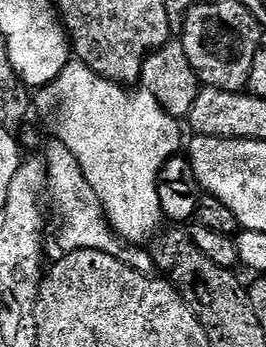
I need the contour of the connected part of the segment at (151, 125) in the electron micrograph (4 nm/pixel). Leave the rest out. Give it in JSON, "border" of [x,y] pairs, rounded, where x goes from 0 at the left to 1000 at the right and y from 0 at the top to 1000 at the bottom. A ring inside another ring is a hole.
{"border":[[[267,173],[218,225],[162,248],[173,251],[135,271],[139,314],[147,305],[158,317],[203,317],[218,337],[214,395],[286,450],[320,516],[346,530],[350,550],[372,565],[398,628],[436,677],[492,703],[549,700],[541,695],[571,683],[583,666],[583,674],[598,666],[594,651],[617,634],[594,562],[605,496],[643,464],[635,455],[692,421],[684,375],[669,366],[680,363],[673,343],[624,329],[617,311],[602,311],[586,277],[549,259],[504,254],[485,271],[470,245],[346,207],[346,196],[289,173]]]}

